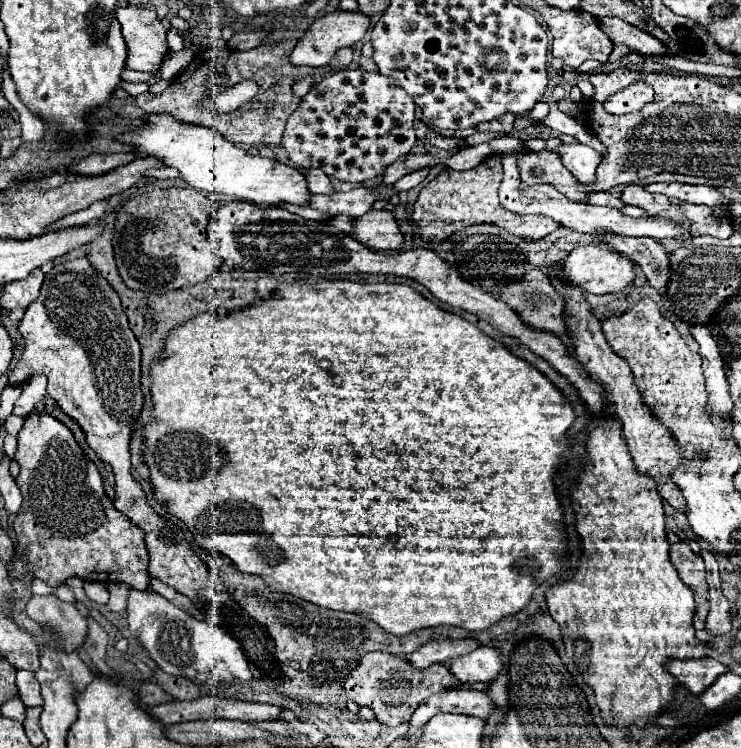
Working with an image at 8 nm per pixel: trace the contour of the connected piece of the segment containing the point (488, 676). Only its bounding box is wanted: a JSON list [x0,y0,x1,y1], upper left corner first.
[446,645,502,683]

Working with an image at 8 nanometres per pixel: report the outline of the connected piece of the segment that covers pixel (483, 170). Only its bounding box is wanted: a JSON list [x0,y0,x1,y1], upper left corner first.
[408,155,560,243]

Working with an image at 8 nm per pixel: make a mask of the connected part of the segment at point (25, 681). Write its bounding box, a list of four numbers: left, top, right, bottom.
[18,671,42,707]

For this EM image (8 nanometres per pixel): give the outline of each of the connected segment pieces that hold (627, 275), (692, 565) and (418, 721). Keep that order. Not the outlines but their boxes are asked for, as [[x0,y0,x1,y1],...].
[[562,245,634,295],[670,541,708,613],[410,689,494,729]]

